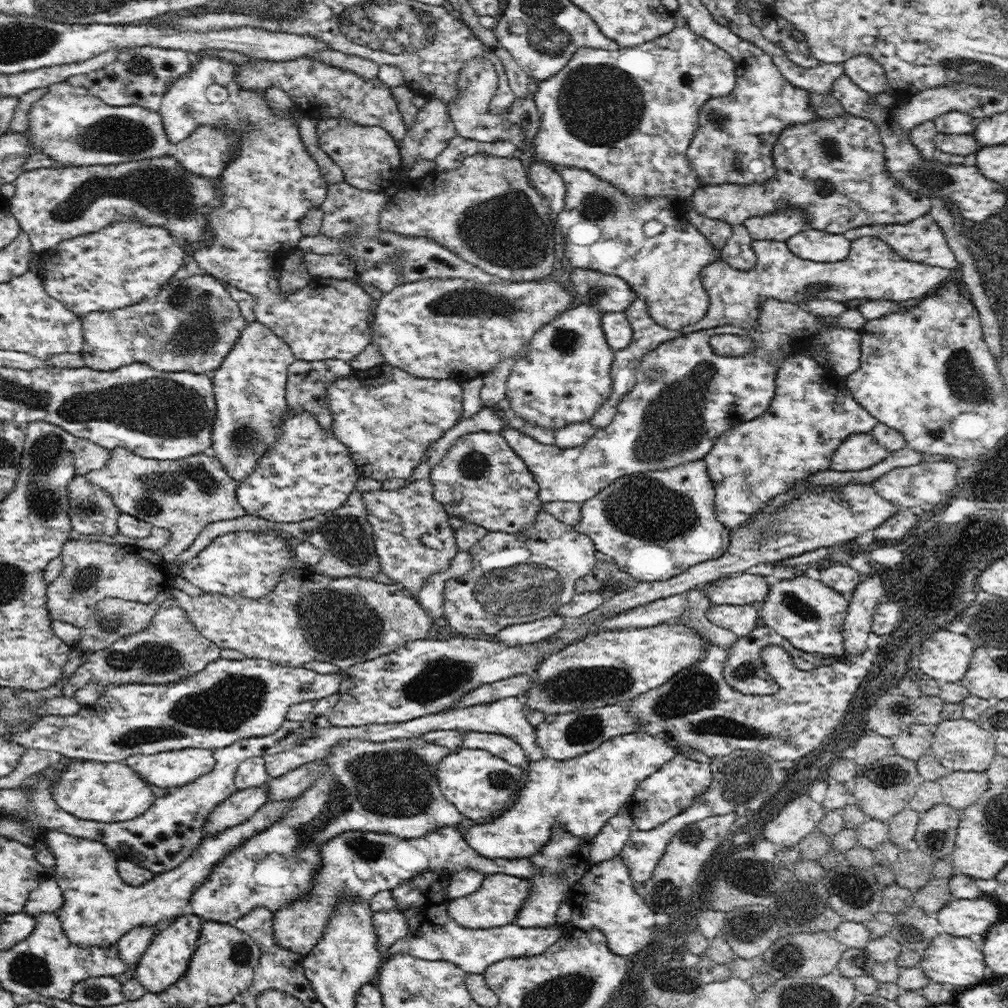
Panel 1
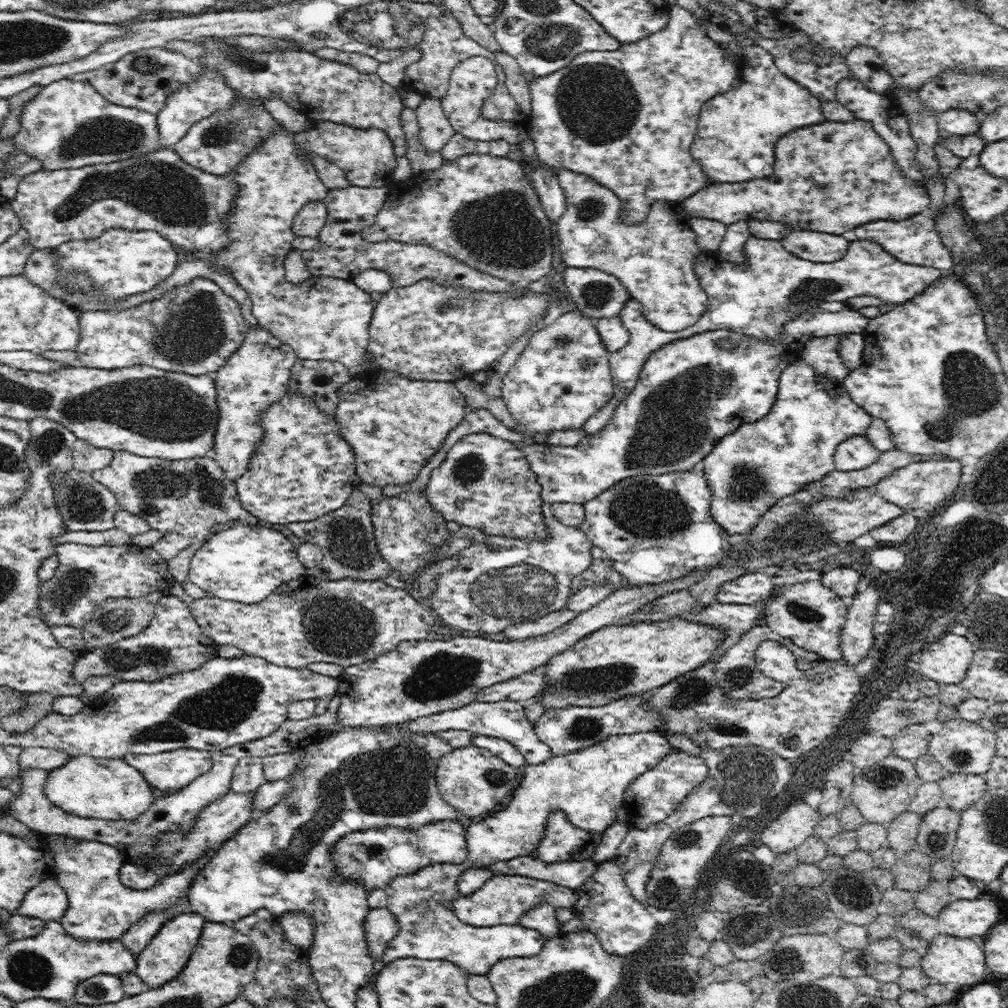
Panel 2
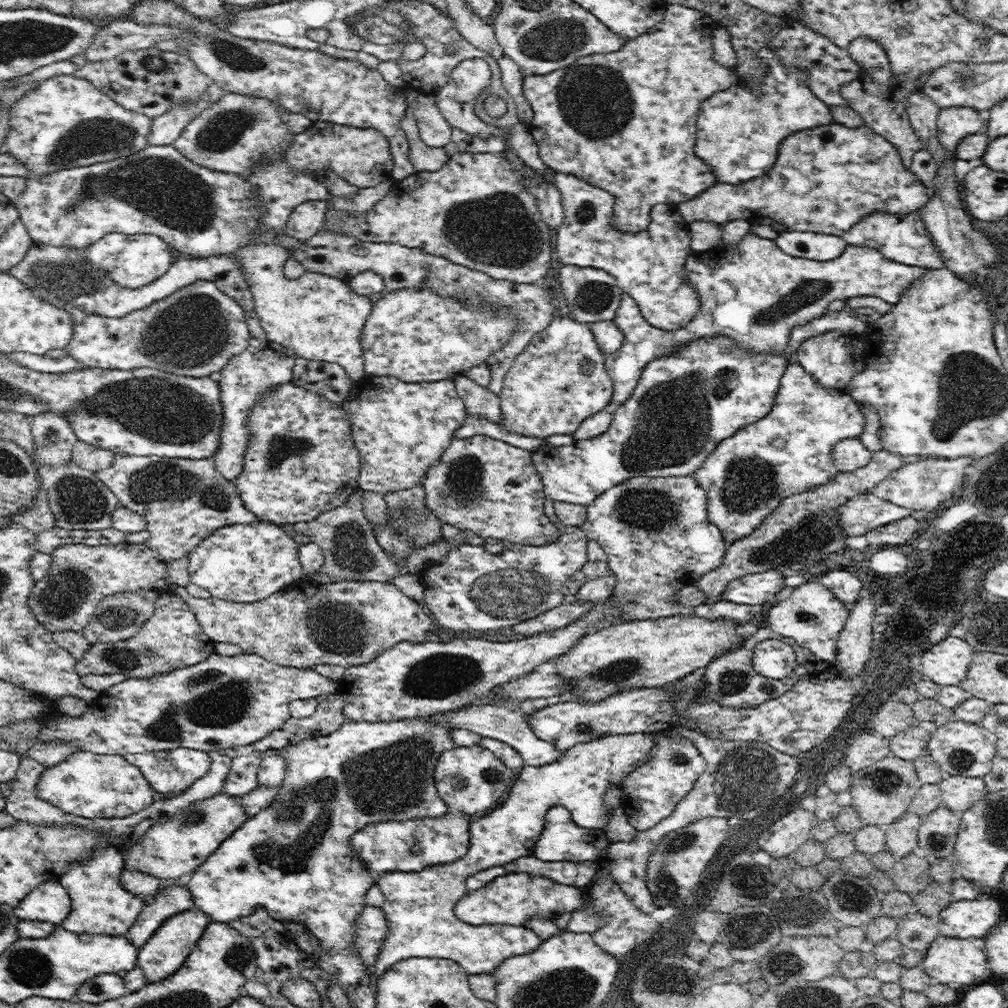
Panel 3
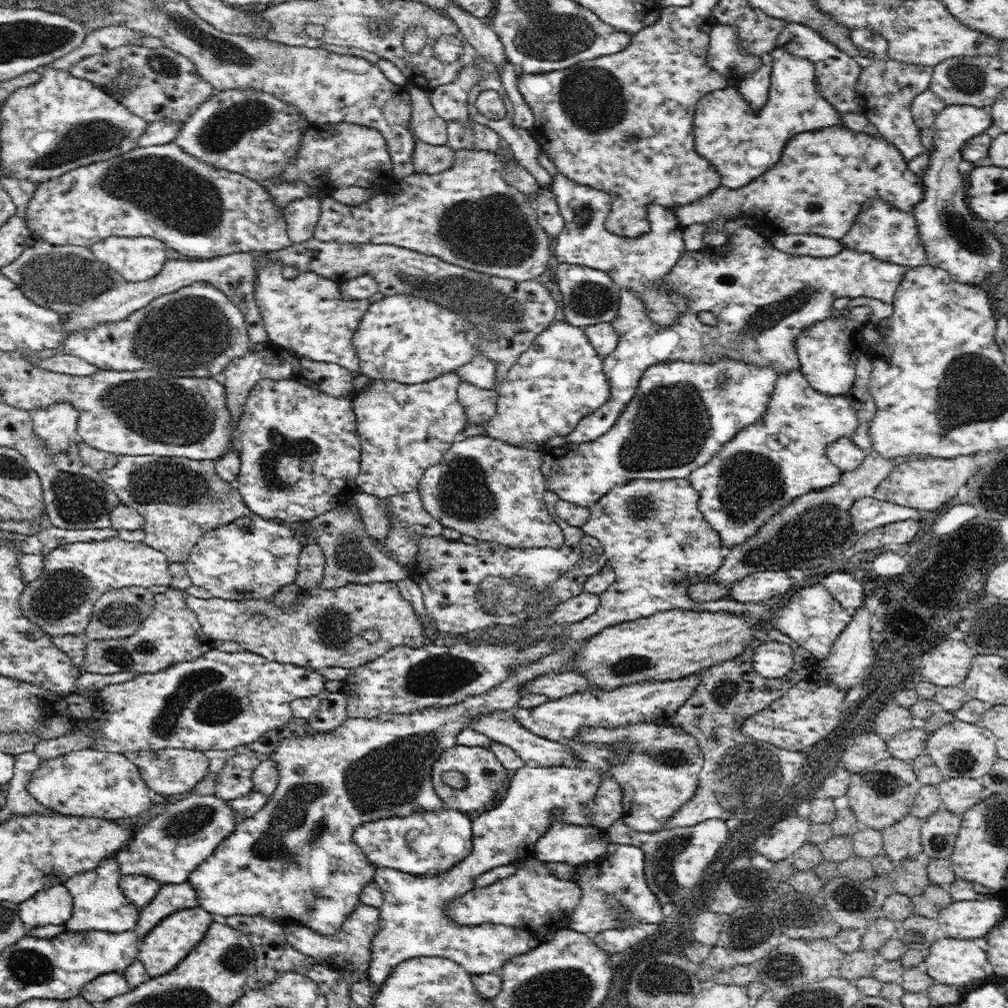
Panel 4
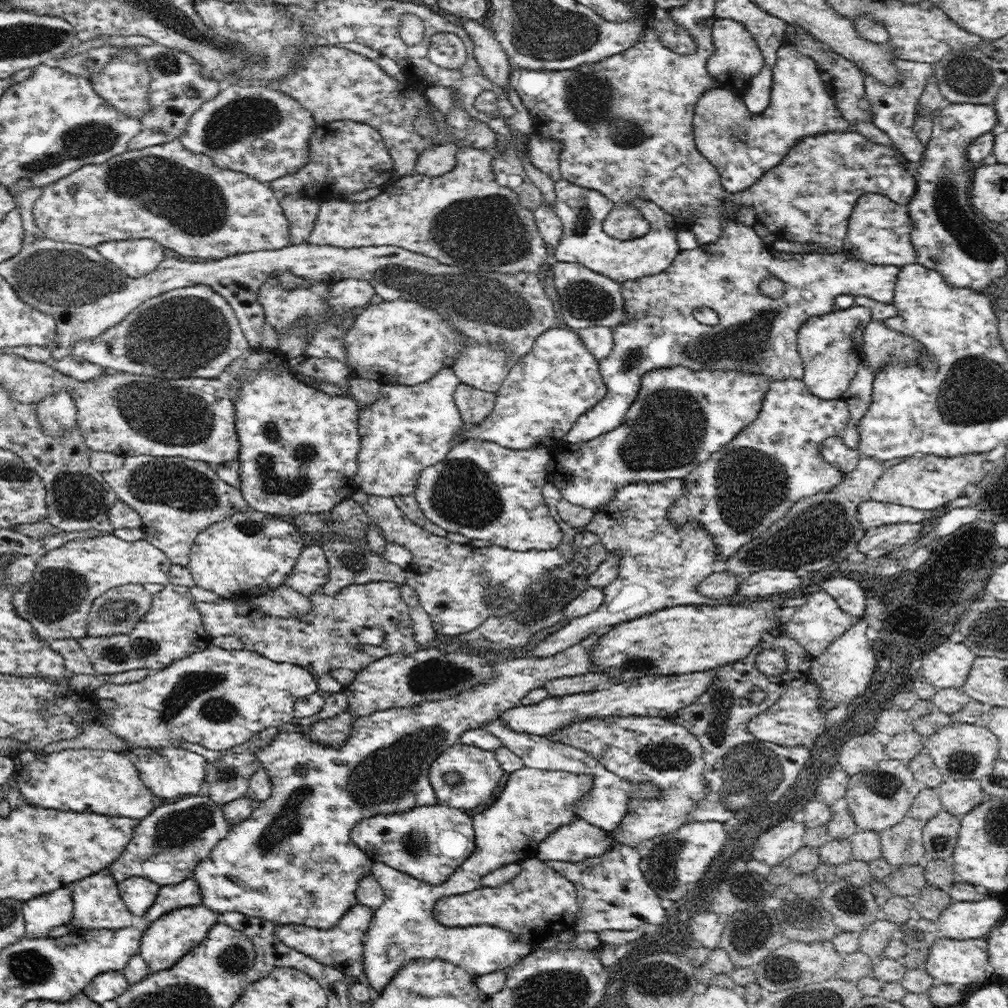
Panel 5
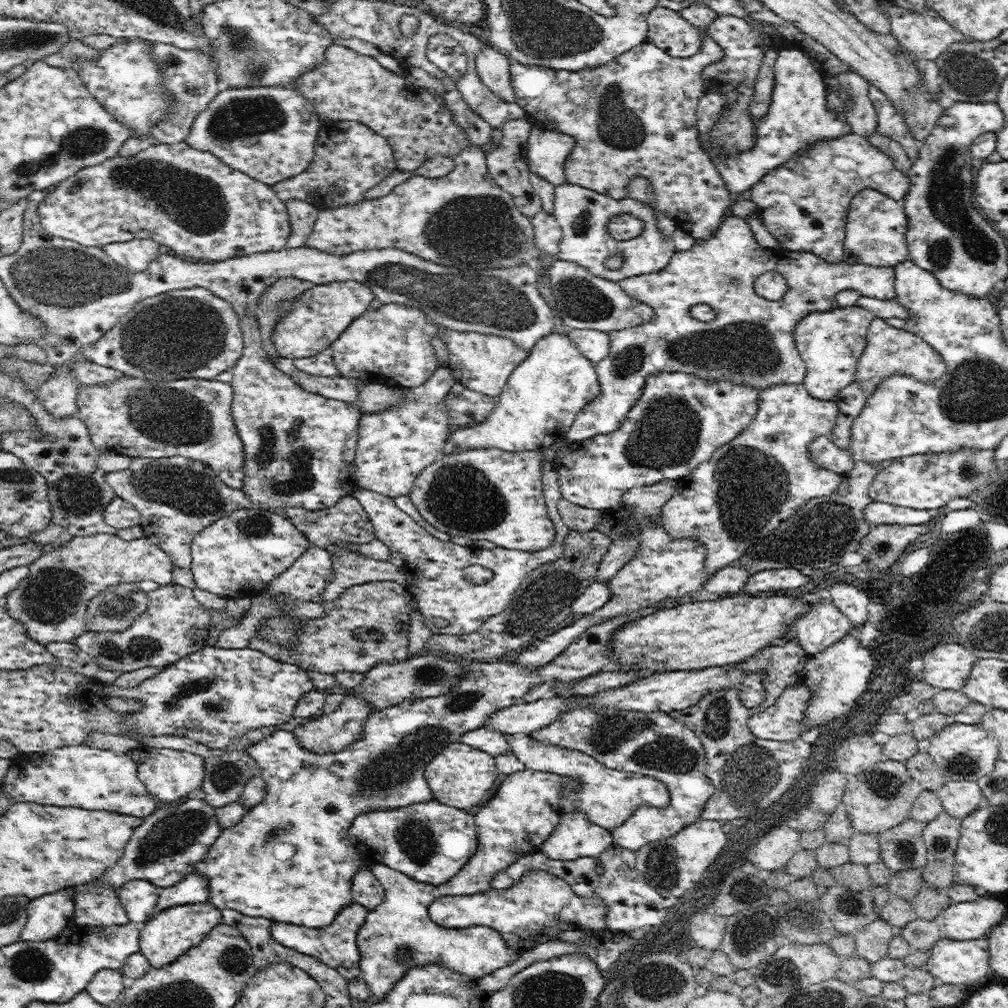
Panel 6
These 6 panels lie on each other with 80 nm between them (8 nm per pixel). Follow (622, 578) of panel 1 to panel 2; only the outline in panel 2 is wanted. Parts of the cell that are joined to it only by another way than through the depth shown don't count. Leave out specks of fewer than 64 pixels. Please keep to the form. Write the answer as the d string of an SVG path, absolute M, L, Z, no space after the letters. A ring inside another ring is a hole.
M592 546L592 565L588 570L575 576L571 582L571 592L574 593L580 588L584 588L586 584L602 584L609 582L614 588L628 586L623 584L622 575L614 569L610 557L598 546Z

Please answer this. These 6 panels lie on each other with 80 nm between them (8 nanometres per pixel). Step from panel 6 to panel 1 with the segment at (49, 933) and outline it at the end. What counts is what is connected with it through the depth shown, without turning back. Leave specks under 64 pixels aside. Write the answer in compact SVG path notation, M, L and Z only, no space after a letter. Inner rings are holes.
M49 876L27 896L24 912L32 916L40 913L56 913L57 915L64 904L62 889L54 876Z

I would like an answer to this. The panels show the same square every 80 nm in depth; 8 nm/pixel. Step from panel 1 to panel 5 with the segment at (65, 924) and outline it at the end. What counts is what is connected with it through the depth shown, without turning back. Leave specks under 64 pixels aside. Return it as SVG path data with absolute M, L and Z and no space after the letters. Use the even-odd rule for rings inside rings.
M103 868L99 873L71 882L68 886L73 899L73 917L71 924L82 929L118 930L132 927L132 913L121 898L117 882L110 869Z

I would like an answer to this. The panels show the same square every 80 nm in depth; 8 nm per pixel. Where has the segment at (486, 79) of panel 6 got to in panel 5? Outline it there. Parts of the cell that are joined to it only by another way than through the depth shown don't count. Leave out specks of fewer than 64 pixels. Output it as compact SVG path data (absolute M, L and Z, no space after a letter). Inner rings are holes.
M462 19L462 26L474 43L475 59L482 69L484 77L493 86L500 86L506 94L510 92L509 76L511 64L498 39L494 37L492 28L484 27L482 21Z

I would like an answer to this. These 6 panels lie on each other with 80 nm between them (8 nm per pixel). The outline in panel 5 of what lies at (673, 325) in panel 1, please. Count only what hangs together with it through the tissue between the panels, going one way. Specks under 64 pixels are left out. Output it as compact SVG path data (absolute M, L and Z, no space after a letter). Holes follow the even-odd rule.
M564 178L555 182L554 190L555 201L552 205L563 226L560 242L555 246L557 262L580 263L622 283L664 272L680 252L676 241L678 225L670 227L666 220L671 217L655 202L638 198L632 200L632 205L638 207L638 211L650 223L650 230L640 238L624 241L604 232L603 221L614 206L609 198L597 190L580 187Z

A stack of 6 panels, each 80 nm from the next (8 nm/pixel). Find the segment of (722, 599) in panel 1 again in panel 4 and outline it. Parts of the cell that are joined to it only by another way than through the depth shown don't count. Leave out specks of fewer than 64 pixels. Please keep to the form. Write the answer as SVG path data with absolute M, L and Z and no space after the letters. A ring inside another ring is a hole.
M787 571L754 572L730 586L729 598L760 603L774 596L781 597L794 588L790 578Z

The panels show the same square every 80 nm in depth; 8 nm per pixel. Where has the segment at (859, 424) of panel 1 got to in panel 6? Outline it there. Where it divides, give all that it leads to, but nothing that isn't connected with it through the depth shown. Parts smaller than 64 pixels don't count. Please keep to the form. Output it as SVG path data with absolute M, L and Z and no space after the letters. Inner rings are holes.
M803 382L770 385L759 392L758 410L749 426L728 444L720 446L707 461L699 463L687 477L678 480L679 489L661 510L662 525L672 539L696 539L704 545L706 579L722 566L737 564L746 550L761 542L808 500L827 497L838 488L842 475L816 467L809 456L810 442L832 433L838 412L836 401L814 398Z

